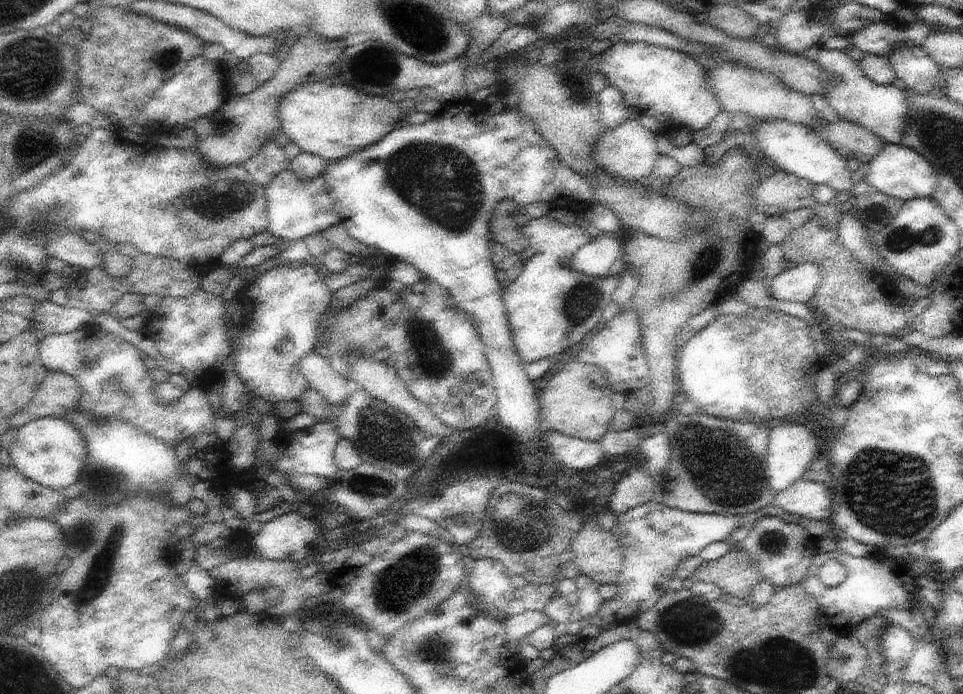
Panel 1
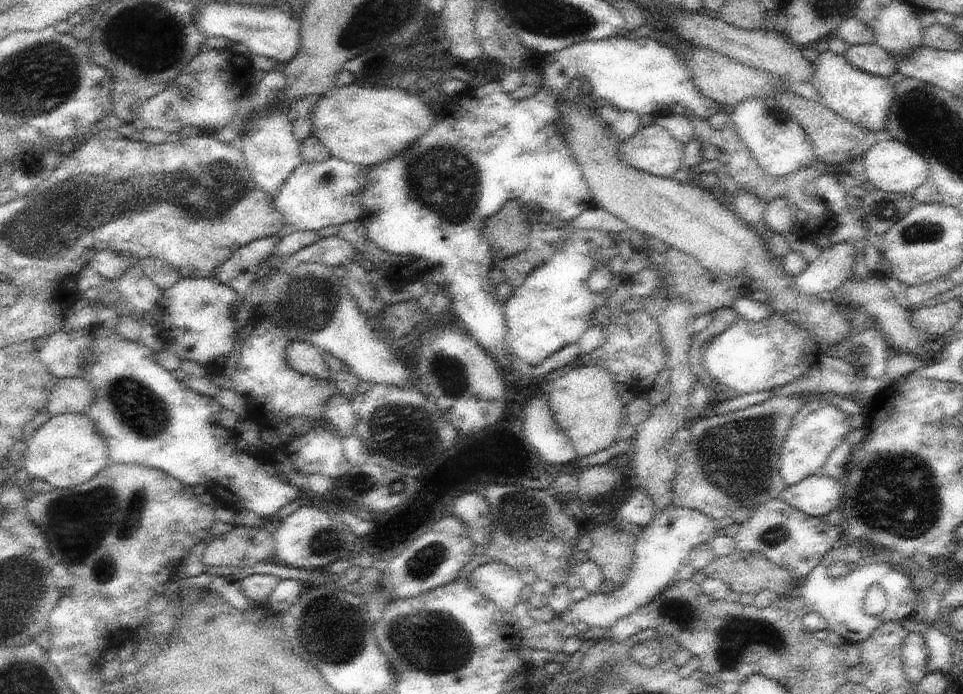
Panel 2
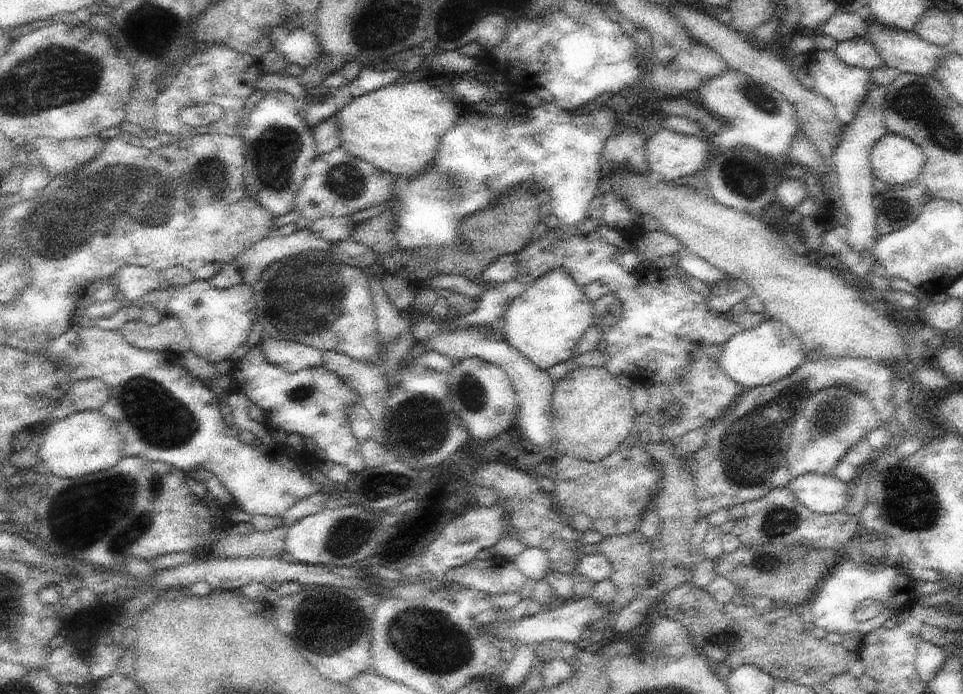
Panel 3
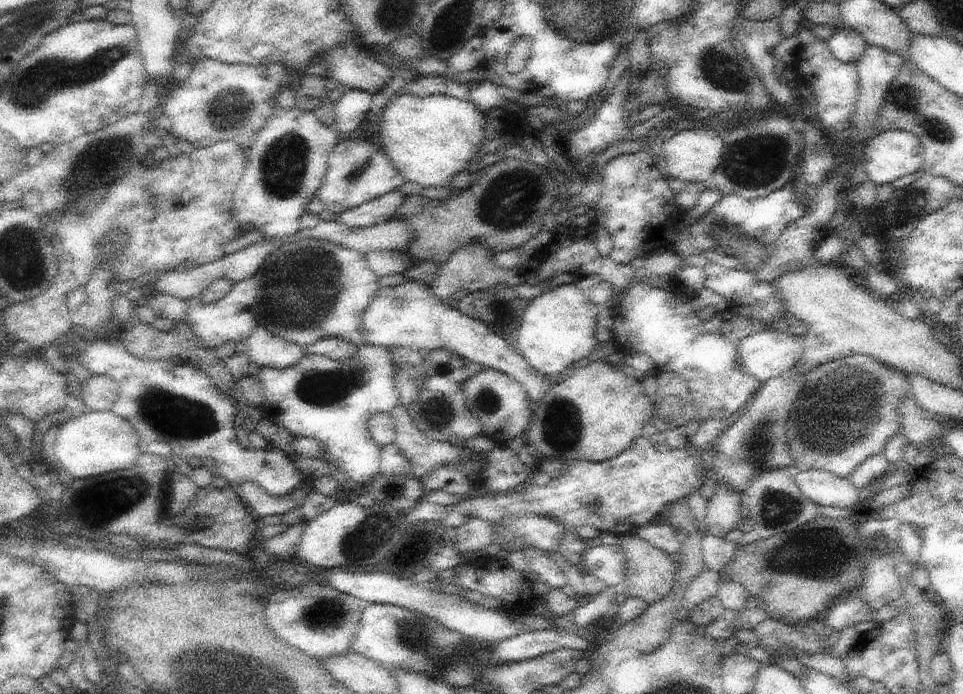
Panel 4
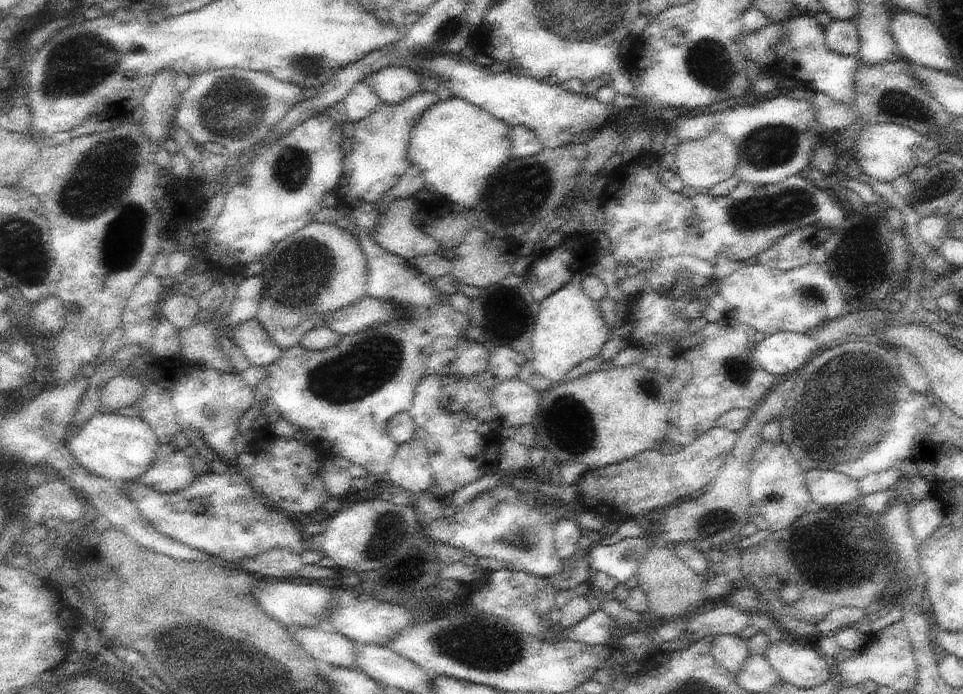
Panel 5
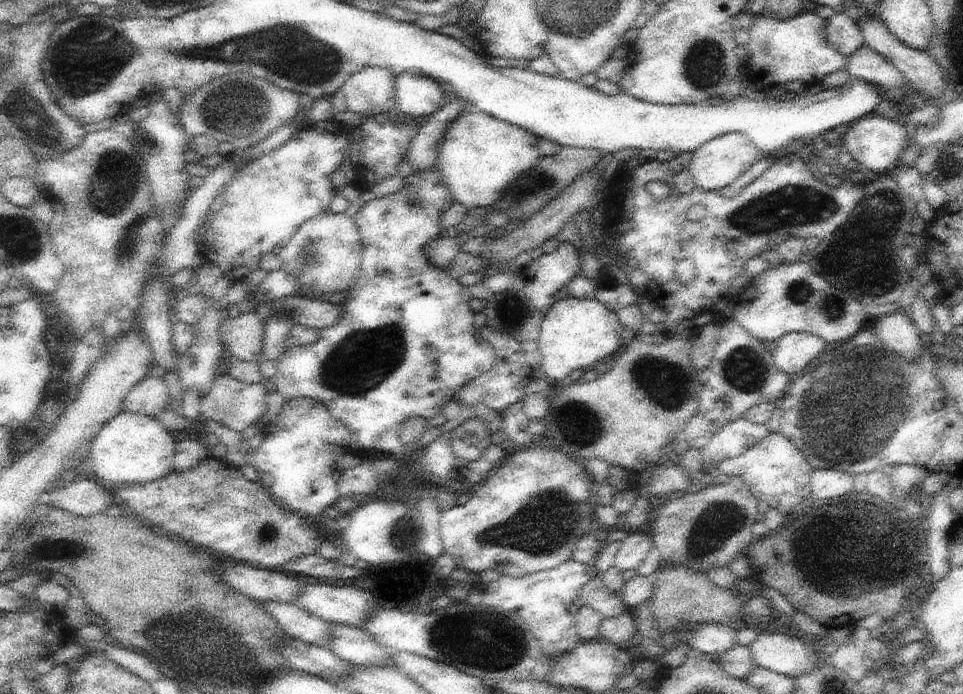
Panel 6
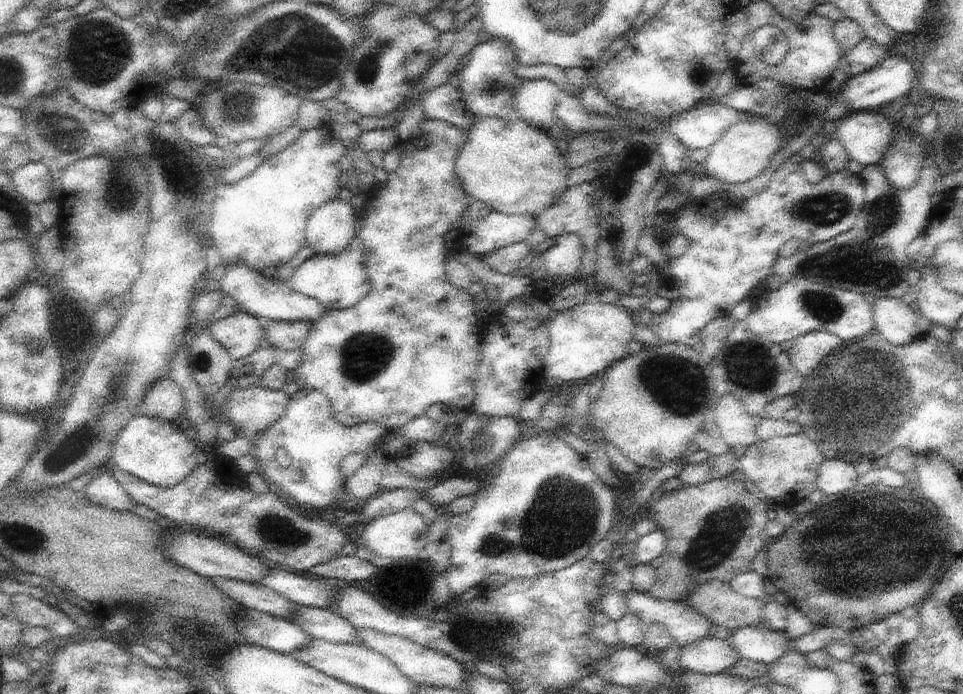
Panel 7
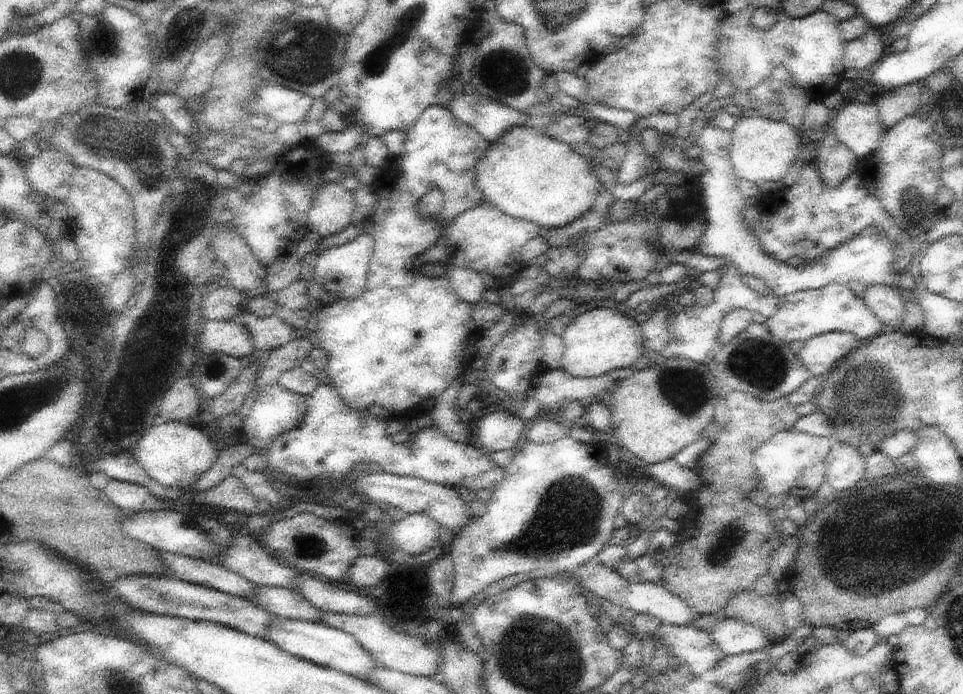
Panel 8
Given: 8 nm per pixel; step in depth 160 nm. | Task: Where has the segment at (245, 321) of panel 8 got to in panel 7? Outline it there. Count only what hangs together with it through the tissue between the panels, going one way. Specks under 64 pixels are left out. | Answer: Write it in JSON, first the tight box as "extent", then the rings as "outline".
{"extent":[264,321,310,351],"outline":[[[264,321],[265,338],[281,351],[293,351],[303,346],[310,334],[308,321]]]}

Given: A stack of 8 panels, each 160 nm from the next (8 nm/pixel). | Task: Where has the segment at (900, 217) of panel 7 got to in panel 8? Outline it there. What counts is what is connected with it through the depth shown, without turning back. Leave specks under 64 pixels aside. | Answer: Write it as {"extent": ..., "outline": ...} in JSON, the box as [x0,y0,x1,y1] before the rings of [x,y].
{"extent":[691,121,906,298],"outline":[[[708,121],[699,125],[698,131],[691,140],[702,148],[699,159],[708,168],[708,172],[698,178],[702,188],[701,198],[706,209],[706,219],[709,222],[697,246],[699,252],[704,255],[727,257],[743,275],[751,274],[764,280],[765,285],[771,289],[771,294],[776,298],[801,290],[817,289],[834,282],[849,285],[854,280],[864,286],[870,283],[884,283],[906,294],[899,284],[901,273],[894,269],[894,263],[899,256],[895,253],[897,245],[887,239],[877,227],[866,227],[851,241],[836,247],[820,259],[810,261],[812,266],[804,266],[802,263],[792,267],[786,261],[758,249],[758,240],[747,227],[744,210],[748,206],[758,206],[760,198],[746,198],[736,185],[736,180],[739,178],[735,175],[729,154],[732,137],[732,131],[727,131],[716,123]]]}

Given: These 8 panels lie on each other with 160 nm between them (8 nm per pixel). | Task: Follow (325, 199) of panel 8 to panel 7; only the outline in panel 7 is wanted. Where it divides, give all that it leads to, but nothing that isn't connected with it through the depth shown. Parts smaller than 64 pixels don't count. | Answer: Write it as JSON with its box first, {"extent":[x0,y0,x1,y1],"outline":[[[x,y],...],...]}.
{"extent":[307,197,357,254],"outline":[[[336,197],[312,213],[307,224],[307,246],[313,248],[314,254],[340,254],[347,249],[352,239],[357,236],[357,230],[354,227],[356,222],[354,207],[355,204],[352,202]]]}

